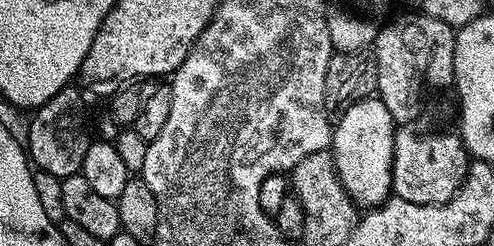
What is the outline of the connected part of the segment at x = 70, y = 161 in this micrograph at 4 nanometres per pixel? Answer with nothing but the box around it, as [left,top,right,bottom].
[26,88,90,179]

